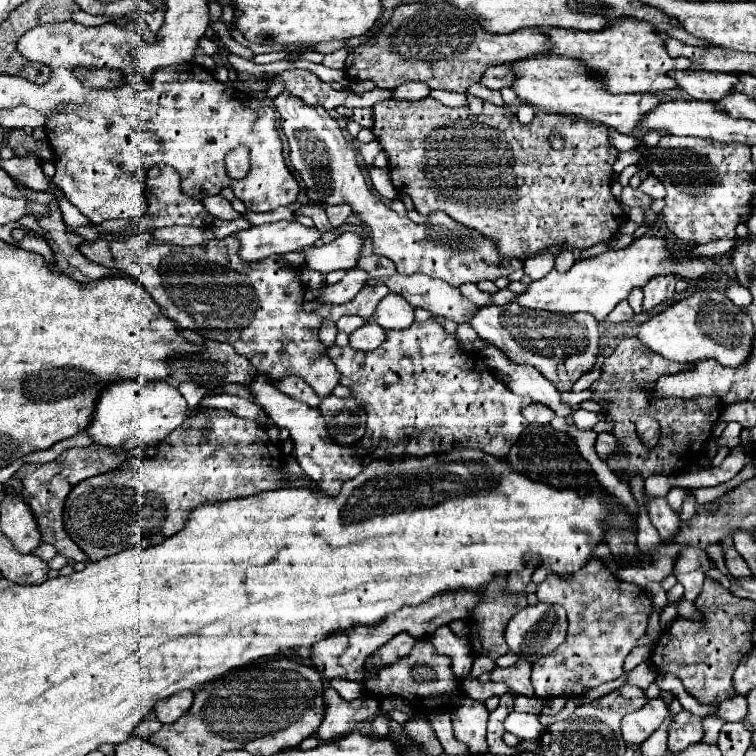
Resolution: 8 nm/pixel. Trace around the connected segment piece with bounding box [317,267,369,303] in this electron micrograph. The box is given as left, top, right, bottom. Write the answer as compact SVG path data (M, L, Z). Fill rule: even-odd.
M357 267L347 271L347 275L339 283L325 285L321 295L317 297L317 303L347 303L347 301L351 301L361 291L367 277L369 275Z

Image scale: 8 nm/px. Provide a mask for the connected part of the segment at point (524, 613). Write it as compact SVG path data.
M537 603L533 607L521 609L517 615L511 617L507 629L505 629L505 641L509 645L509 651L515 653L523 661L537 661L539 657L551 653L555 647L559 647L565 641L567 633L567 613L559 605L549 603Z

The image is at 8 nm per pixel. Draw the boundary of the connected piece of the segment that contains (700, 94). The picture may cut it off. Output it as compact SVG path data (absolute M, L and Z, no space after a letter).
M701 69L673 71L669 75L677 81L679 89L689 93L689 97L705 101L719 101L721 97L731 93L733 85L737 83L737 75L733 73L713 73Z

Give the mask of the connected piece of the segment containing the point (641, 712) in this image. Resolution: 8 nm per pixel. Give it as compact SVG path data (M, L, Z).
M663 697L647 701L641 709L629 713L623 719L623 723L621 723L623 739L629 745L641 745L655 729L659 729L659 725L667 717L667 713L669 713L669 709L667 709L667 703Z

